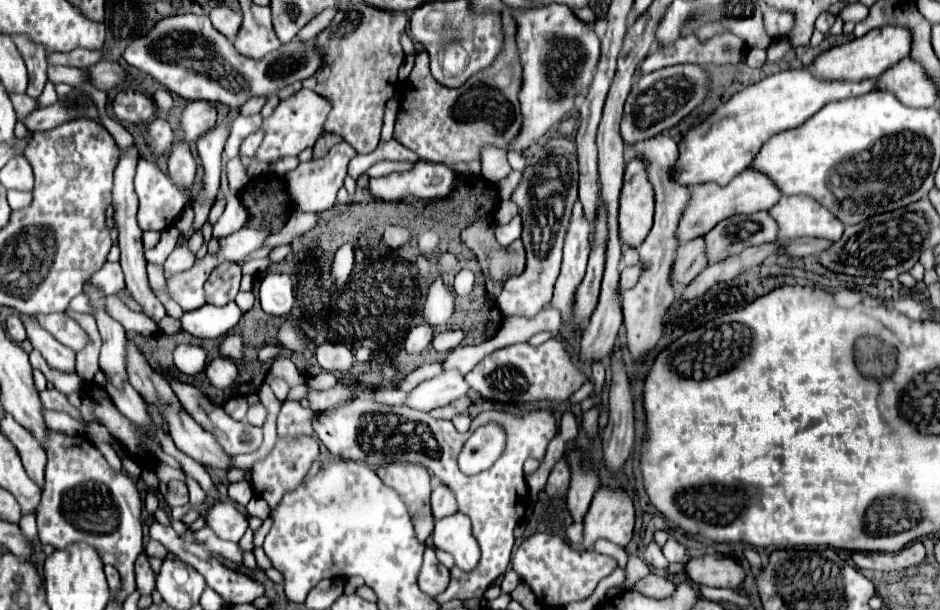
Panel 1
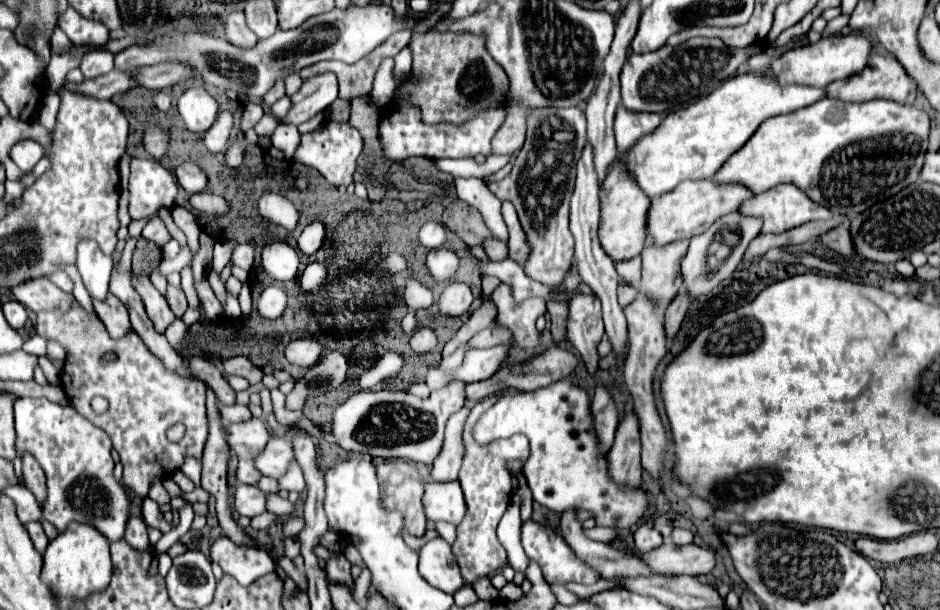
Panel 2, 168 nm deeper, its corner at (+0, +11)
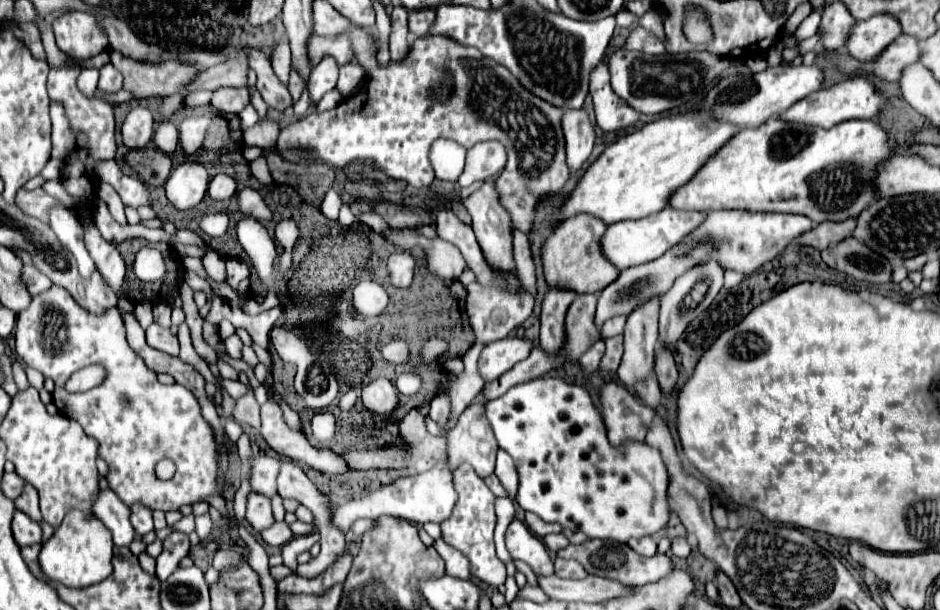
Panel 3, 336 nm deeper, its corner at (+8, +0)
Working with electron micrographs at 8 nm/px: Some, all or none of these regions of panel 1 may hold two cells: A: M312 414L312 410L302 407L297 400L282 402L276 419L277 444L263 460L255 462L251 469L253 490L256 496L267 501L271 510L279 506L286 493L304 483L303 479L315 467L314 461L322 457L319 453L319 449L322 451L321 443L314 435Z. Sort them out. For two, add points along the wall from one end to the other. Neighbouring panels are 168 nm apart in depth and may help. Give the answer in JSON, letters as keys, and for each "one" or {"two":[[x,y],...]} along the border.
{"A":{"two":[[313,435],[295,437],[278,438]]}}

